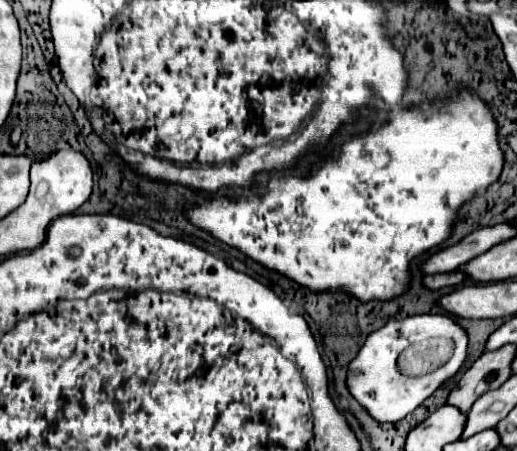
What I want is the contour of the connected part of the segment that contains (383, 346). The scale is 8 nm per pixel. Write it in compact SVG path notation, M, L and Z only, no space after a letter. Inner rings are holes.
M427 313L427 315L413 315L401 321L389 321L379 331L373 331L365 345L359 349L357 357L351 361L347 371L347 387L351 395L381 423L395 423L415 411L427 397L431 397L447 379L451 379L459 367L463 365L467 357L469 347L469 335L467 331L449 315L445 313ZM429 337L447 337L455 341L453 357L437 371L427 375L405 375L401 373L397 359L401 355L401 349L407 349L411 343L429 339Z

